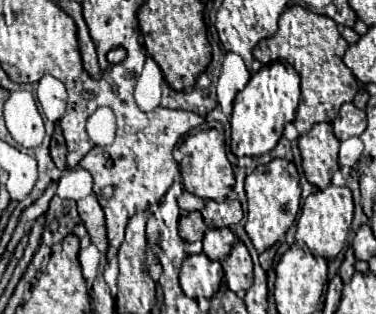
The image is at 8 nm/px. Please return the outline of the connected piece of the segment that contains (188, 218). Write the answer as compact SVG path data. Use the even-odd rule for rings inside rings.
M191 211L191 213L185 213L181 215L179 219L179 237L183 241L201 241L203 235L205 235L205 223L203 223L203 217L199 211Z

